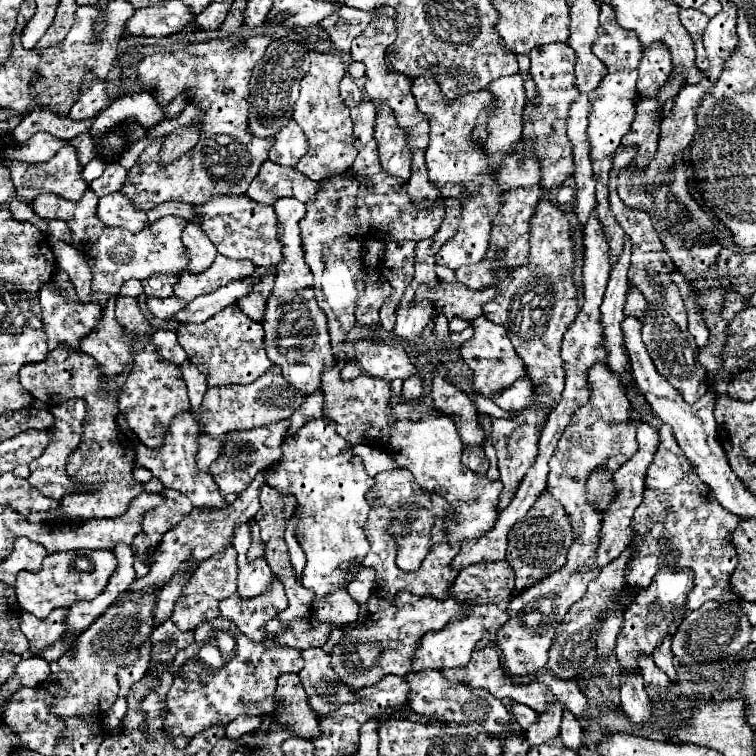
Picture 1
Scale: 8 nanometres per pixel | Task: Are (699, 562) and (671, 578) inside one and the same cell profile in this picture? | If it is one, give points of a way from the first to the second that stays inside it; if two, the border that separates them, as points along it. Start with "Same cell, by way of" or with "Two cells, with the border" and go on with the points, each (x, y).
Two cells, with the border (638, 590), (648, 588), (654, 576), (662, 568), (692, 569), (693, 588), (688, 594), (687, 601), (685, 601), (685, 608), (677, 611), (676, 618)

